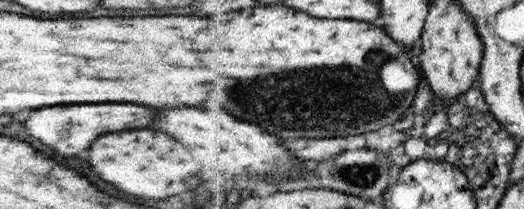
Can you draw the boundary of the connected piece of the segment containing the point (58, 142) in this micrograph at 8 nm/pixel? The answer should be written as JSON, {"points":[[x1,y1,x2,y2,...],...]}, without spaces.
{"points":[[58,104,56,108,40,108,30,112,24,122,30,136,38,138,42,144,54,148,60,156,72,158,80,150,90,148,90,144,104,132,128,130,128,128,144,128,150,124,152,112,144,106,136,104]]}

